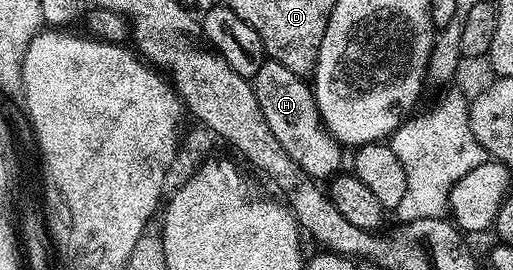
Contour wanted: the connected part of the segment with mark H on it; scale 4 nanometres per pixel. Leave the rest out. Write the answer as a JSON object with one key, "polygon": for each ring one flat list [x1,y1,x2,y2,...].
{"polygon":[[267,61,254,74,252,86,264,113,264,121,268,121,268,129,276,133,276,141,284,145,284,153,288,153,288,157,292,157,292,161,296,161,296,165,300,165,300,169,304,169,304,173,313,179,333,180,343,170,344,148,320,124,311,84,303,76,292,73,292,69,284,69,284,65]]}

